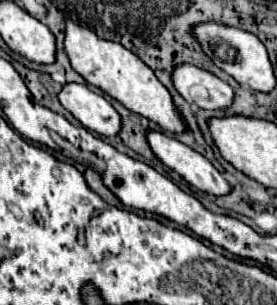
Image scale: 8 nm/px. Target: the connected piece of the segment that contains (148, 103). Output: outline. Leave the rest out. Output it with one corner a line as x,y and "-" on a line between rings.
72,18
64,20
64,52
72,64
72,68
92,86
100,88
104,94
110,94
128,110
150,118
158,126
170,132
182,132
184,122
178,116
170,92
160,84
154,72
128,48
118,42
98,38
90,28
74,22

